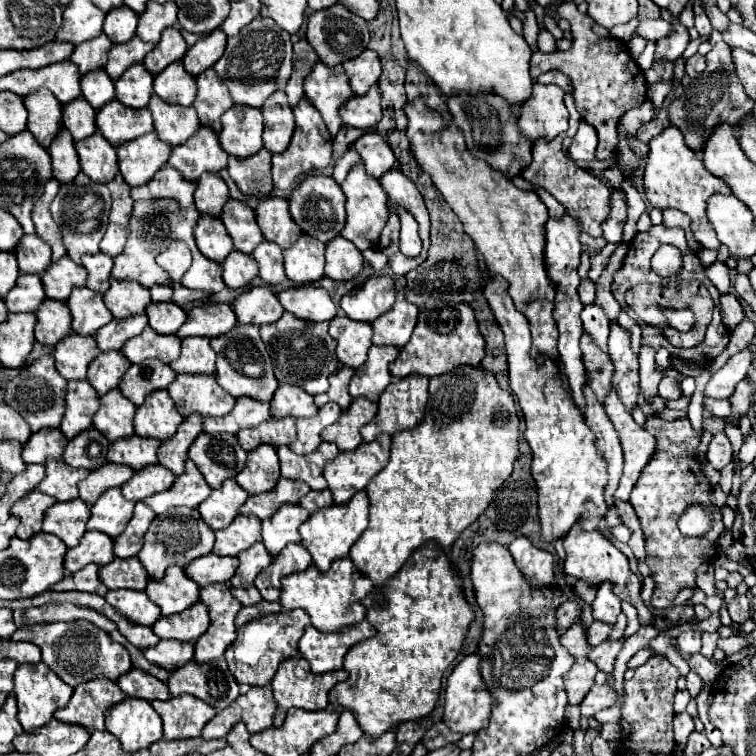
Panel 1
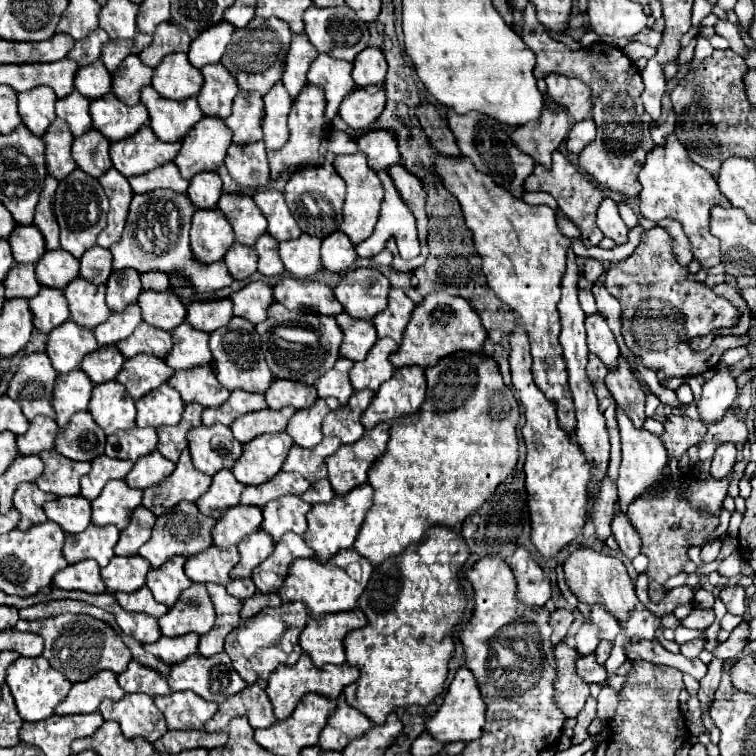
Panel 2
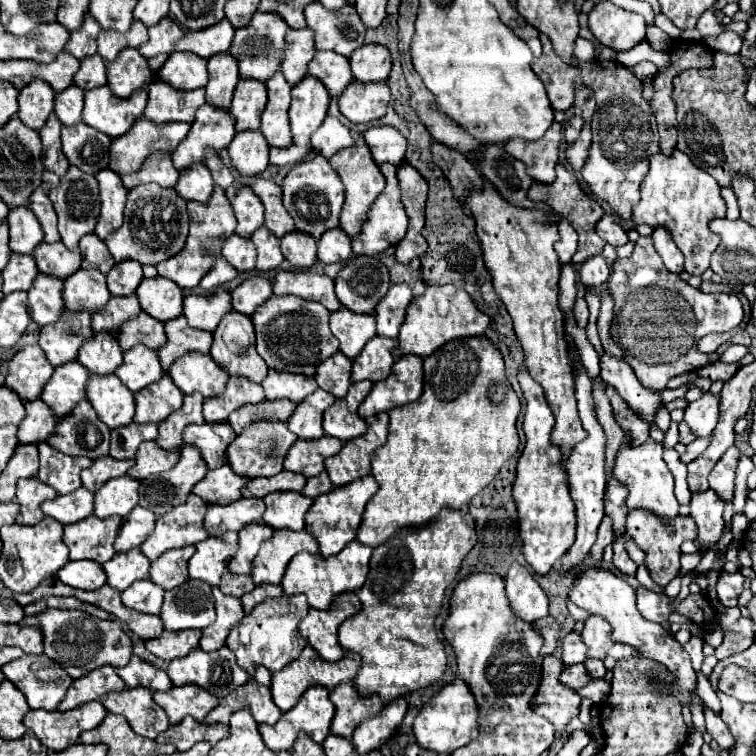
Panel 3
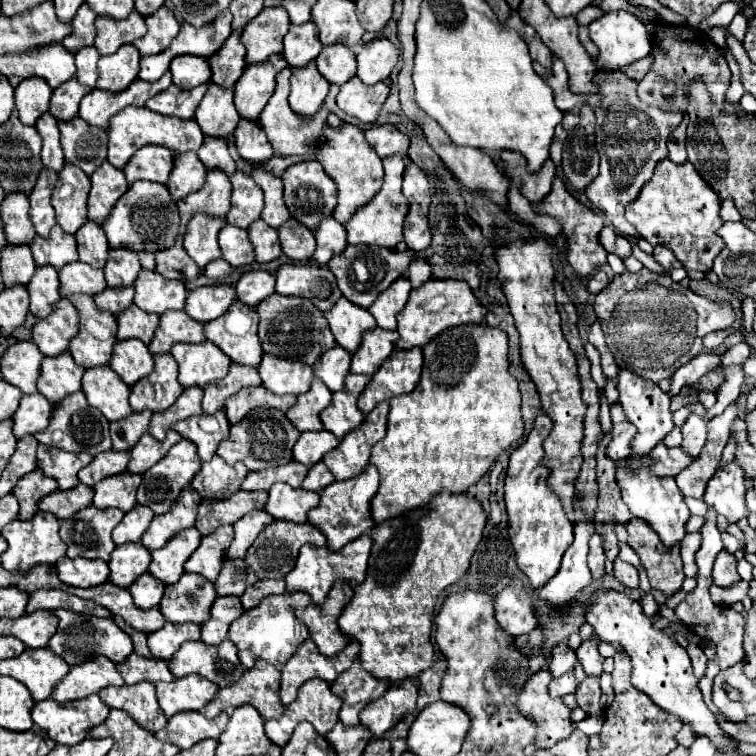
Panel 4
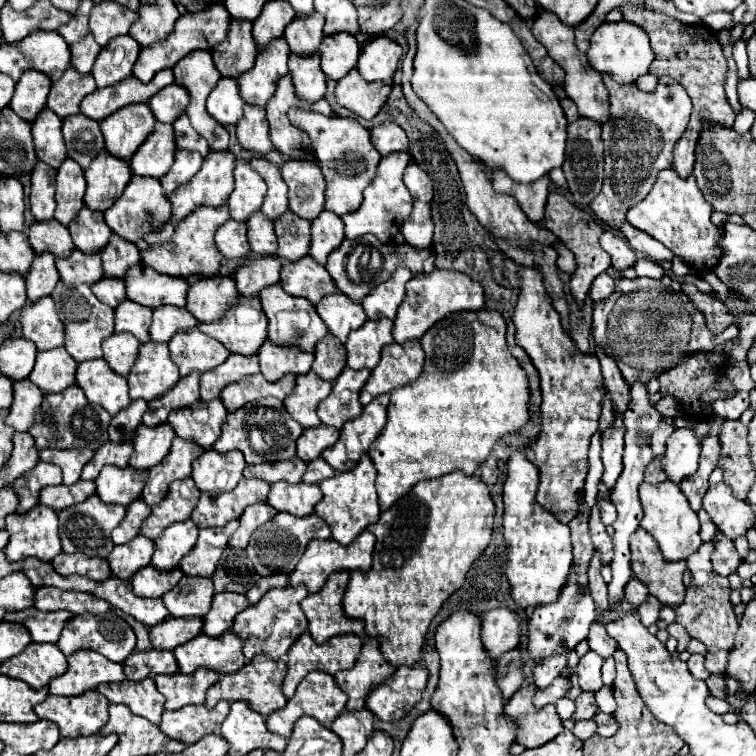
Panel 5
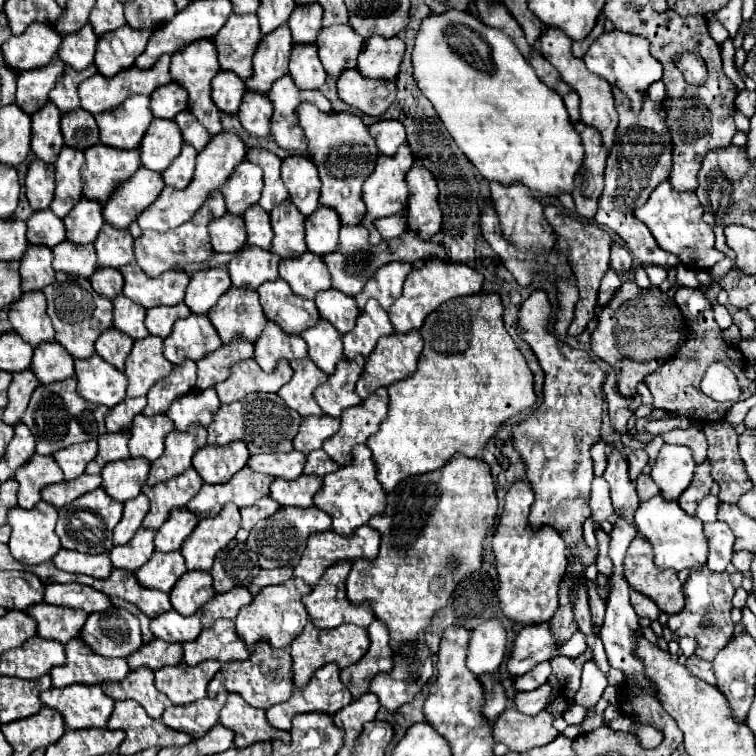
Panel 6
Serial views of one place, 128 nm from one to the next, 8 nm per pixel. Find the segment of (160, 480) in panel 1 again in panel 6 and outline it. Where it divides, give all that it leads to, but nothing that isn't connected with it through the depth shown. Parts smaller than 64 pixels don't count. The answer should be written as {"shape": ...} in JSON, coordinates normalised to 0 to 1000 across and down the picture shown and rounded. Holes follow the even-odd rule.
{"shape":[[[183,548],[177,553],[172,569],[172,603],[190,603],[198,611],[214,603],[217,598],[217,577],[230,569],[228,556],[220,548],[212,550],[190,550]]]}

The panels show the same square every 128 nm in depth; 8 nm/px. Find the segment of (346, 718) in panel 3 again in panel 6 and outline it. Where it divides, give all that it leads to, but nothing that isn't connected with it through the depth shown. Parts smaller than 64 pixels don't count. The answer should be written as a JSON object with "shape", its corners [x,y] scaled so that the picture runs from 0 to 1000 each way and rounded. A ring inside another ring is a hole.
{"shape":[[[495,820],[487,828],[489,839],[489,857],[487,862],[466,878],[466,884],[452,886],[452,902],[466,915],[466,923],[474,926],[481,915],[487,915],[489,899],[500,889],[513,889],[519,884],[519,857],[513,852],[513,831]]]}

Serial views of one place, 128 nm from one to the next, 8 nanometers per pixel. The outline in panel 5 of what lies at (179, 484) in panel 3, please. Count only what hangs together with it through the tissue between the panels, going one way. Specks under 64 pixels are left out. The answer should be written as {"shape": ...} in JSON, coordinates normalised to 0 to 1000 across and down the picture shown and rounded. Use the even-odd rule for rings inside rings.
{"shape":[[[233,577],[225,601],[212,614],[198,619],[198,630],[188,648],[188,661],[198,669],[212,664],[220,656],[222,640],[228,635],[249,632],[254,627],[254,611],[267,601],[270,593],[265,593],[265,587],[254,587],[251,582]]]}

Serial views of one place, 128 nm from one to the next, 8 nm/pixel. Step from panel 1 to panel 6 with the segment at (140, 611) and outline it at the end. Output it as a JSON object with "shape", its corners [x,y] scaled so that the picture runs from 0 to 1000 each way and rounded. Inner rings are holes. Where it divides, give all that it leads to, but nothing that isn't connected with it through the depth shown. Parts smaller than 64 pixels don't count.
{"shape":[[[204,730],[201,738],[180,754],[180,765],[193,778],[206,778],[214,783],[225,783],[233,767],[246,757],[243,738],[238,730],[228,730],[217,735],[217,730]]]}

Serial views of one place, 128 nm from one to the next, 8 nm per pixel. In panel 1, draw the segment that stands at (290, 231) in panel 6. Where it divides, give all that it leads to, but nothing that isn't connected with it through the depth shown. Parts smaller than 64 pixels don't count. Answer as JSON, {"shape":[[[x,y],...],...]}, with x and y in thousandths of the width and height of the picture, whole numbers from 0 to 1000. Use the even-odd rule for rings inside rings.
{"shape":[[[397,312],[392,323],[376,331],[378,365],[392,376],[418,373],[429,365],[429,323],[410,312]]]}

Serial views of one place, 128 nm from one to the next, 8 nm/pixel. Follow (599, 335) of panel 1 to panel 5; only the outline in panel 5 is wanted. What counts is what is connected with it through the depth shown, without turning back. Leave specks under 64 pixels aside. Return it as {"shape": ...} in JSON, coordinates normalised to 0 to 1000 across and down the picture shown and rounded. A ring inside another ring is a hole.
{"shape":[[[839,508],[833,513],[833,534],[831,534],[831,542],[825,545],[825,563],[828,563],[828,593],[825,593],[825,622],[812,643],[812,651],[807,656],[810,667],[815,669],[815,677],[817,677],[817,685],[812,688],[810,698],[812,698],[812,738],[810,738],[810,767],[804,772],[804,794],[807,794],[807,802],[820,802],[820,796],[825,794],[825,778],[831,772],[831,767],[836,765],[836,754],[833,754],[833,725],[831,725],[831,714],[836,709],[836,704],[847,696],[847,688],[849,688],[849,667],[847,667],[847,659],[844,659],[844,643],[849,640],[849,632],[852,632],[852,622],[854,616],[862,611],[862,595],[857,590],[857,579],[862,577],[862,571],[870,566],[870,561],[876,558],[870,542],[860,534],[857,529],[857,516],[852,508]]]}

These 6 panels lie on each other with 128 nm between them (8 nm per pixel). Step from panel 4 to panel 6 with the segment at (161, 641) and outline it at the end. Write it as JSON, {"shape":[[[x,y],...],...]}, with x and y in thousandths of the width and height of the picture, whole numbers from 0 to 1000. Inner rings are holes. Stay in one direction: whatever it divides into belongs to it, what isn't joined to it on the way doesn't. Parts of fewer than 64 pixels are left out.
{"shape":[[[222,807],[201,820],[198,833],[206,844],[214,844],[217,849],[259,847],[259,841],[267,836],[265,810],[254,815],[238,815],[233,807]]]}

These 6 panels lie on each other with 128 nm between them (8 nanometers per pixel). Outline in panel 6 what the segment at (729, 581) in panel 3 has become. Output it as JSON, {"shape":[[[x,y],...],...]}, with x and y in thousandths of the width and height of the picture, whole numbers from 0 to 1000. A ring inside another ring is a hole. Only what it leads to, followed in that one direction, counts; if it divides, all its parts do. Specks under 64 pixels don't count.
{"shape":[[[942,690],[942,693],[931,693],[931,704],[937,712],[937,751],[942,757],[958,757],[960,749],[968,741],[968,722],[971,722],[971,706],[963,698],[963,693],[958,690]]]}

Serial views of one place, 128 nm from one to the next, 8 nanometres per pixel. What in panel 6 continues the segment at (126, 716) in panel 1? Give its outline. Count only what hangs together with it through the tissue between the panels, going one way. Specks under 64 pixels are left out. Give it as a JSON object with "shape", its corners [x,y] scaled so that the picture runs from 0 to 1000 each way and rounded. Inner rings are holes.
{"shape":[[[183,884],[172,889],[164,899],[159,902],[138,902],[132,905],[138,918],[143,918],[151,926],[180,926],[190,934],[198,950],[212,950],[222,923],[206,913],[204,907],[204,889],[198,884]]]}

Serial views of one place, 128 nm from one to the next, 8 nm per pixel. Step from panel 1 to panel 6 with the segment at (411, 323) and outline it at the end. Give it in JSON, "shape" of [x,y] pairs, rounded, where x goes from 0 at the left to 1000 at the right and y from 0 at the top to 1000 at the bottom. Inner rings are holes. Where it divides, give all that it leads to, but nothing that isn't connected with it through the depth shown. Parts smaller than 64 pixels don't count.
{"shape":[[[519,347],[508,349],[508,354],[500,354],[500,360],[481,376],[481,386],[476,386],[476,394],[471,392],[471,399],[476,410],[484,405],[487,394],[497,394],[508,410],[516,407],[516,402],[529,394],[532,376],[537,365],[542,362],[545,349],[540,347]]]}

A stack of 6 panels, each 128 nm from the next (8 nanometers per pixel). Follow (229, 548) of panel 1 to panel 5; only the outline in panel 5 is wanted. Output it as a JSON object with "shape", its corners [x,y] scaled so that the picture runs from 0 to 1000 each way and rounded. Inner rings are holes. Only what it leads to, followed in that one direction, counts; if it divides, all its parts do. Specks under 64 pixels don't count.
{"shape":[[[320,632],[307,651],[291,651],[286,656],[280,656],[278,651],[267,651],[251,685],[262,698],[294,696],[302,688],[317,685],[325,669],[352,664],[354,651],[354,638],[339,632]]]}

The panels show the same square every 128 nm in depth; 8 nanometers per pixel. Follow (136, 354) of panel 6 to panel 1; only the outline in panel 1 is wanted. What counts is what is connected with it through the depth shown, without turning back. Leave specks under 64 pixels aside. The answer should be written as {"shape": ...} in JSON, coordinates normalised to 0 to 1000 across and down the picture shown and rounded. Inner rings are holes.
{"shape":[[[222,516],[201,519],[196,529],[190,529],[188,537],[180,540],[180,574],[220,582],[228,579],[241,561],[238,545],[233,545],[233,534],[228,534],[228,526],[222,524]]]}

